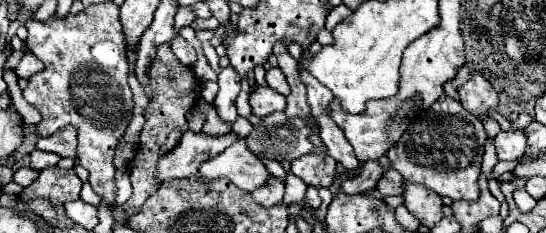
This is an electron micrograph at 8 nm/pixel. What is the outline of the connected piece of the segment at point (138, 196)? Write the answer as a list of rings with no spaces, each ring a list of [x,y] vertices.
[[[161,44],[157,48],[157,58],[153,60],[151,72],[149,72],[149,86],[145,86],[145,92],[151,94],[151,102],[149,108],[145,110],[145,126],[139,134],[139,146],[137,146],[137,154],[135,158],[127,164],[129,170],[129,178],[133,184],[133,196],[131,200],[123,206],[127,216],[133,216],[141,210],[141,206],[145,204],[145,200],[157,192],[159,182],[157,182],[157,160],[161,156],[165,156],[167,152],[171,152],[183,132],[187,132],[187,110],[191,110],[195,106],[195,102],[199,100],[199,92],[197,88],[201,86],[201,80],[197,80],[197,76],[193,76],[193,68],[183,66],[177,56],[171,52],[169,44]]]

